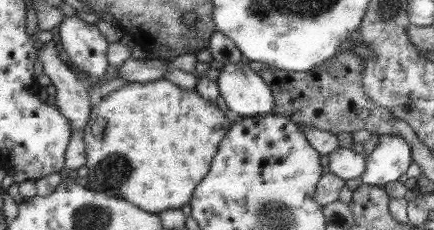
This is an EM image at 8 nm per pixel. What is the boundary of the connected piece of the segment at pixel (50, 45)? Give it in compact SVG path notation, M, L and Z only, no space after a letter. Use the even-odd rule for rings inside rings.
M54 41L45 42L37 53L44 76L51 80L56 89L56 107L70 121L72 130L82 131L91 111L88 101L89 90L82 86L76 74L58 58Z

